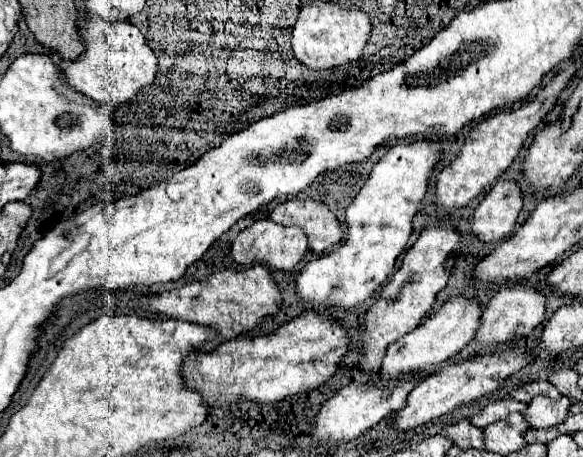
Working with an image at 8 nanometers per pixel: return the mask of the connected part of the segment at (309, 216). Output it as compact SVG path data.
M292 199L278 205L270 219L280 225L296 225L306 231L310 249L316 253L336 247L344 233L336 215L322 203L314 199Z

